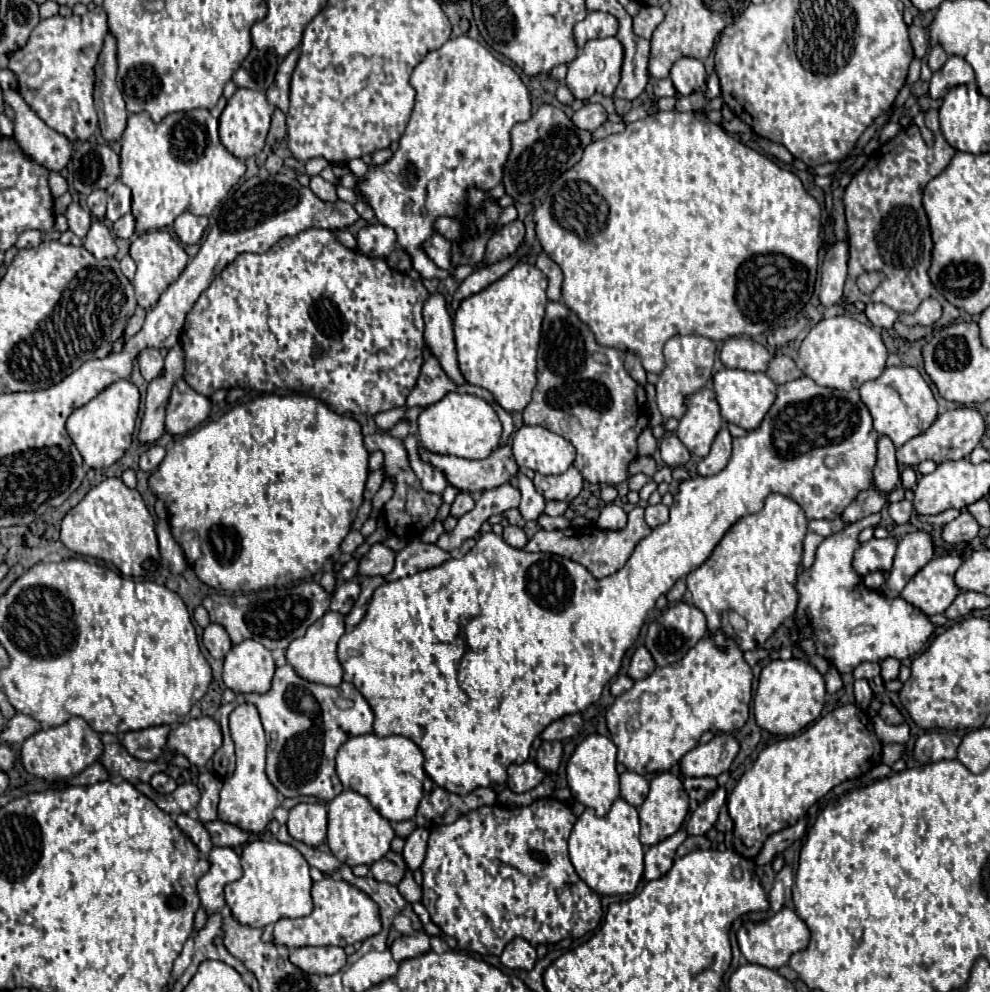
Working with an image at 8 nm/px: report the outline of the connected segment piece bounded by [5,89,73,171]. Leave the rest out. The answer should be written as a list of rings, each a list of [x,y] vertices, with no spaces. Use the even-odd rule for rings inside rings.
[[[5,91],[5,103],[15,111],[15,139],[19,147],[49,171],[61,171],[71,159],[73,143],[47,127],[17,91]]]

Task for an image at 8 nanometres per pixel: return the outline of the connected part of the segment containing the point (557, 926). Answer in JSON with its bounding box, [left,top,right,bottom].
[421,797,603,955]

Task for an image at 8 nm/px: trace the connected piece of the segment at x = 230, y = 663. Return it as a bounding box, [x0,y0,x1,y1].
[223,641,275,693]

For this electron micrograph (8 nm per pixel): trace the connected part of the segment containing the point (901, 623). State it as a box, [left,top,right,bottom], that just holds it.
[791,515,933,673]

